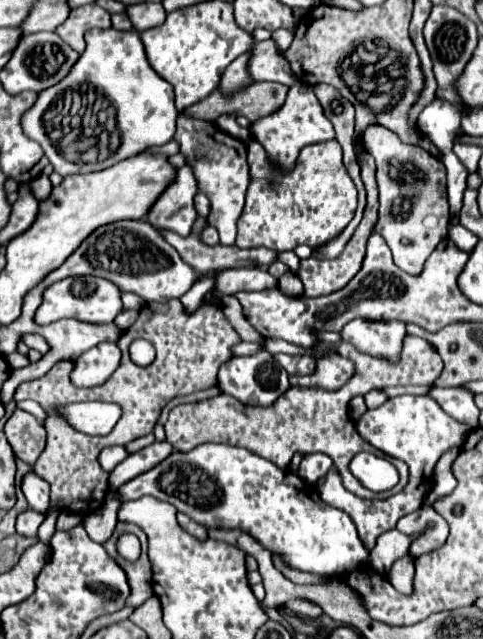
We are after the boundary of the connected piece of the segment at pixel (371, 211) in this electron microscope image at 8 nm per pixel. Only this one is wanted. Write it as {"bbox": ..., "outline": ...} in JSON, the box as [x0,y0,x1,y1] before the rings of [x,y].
{"bbox":[299,151,379,297],"outline":[[[361,151],[361,153],[359,153],[359,165],[361,165],[361,177],[363,177],[363,183],[365,183],[365,191],[367,191],[367,207],[365,207],[363,219],[361,219],[359,227],[355,229],[353,237],[349,239],[347,247],[343,249],[343,253],[341,253],[339,257],[329,259],[329,261],[327,261],[327,259],[321,261],[321,259],[309,257],[309,259],[303,261],[303,267],[301,267],[301,271],[299,271],[299,279],[301,279],[303,285],[305,285],[305,295],[307,295],[307,297],[321,297],[321,295],[329,295],[329,293],[333,293],[333,291],[343,289],[343,287],[357,275],[357,271],[361,269],[361,263],[363,263],[363,259],[365,259],[365,245],[367,245],[367,239],[369,239],[369,235],[371,235],[371,231],[373,231],[373,227],[375,227],[375,223],[377,223],[379,193],[375,176],[376,164],[374,158],[371,157],[367,151]]]}

